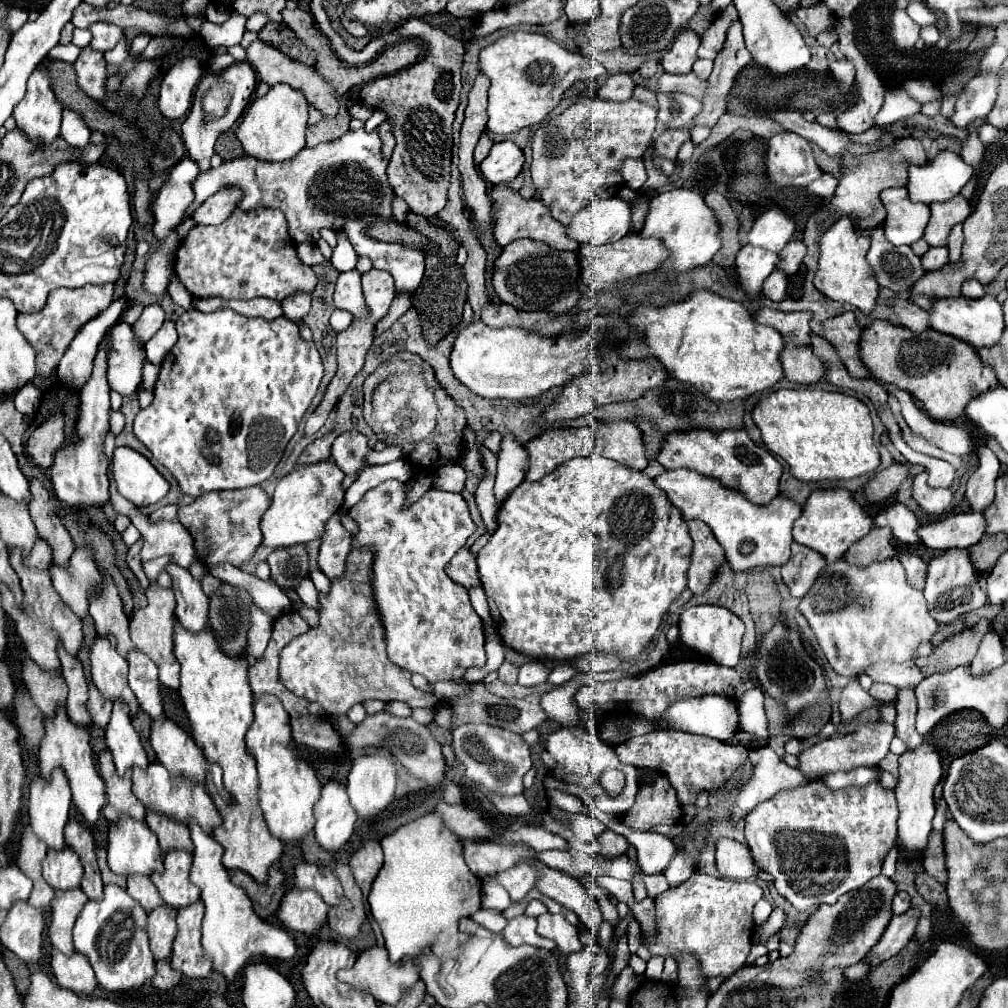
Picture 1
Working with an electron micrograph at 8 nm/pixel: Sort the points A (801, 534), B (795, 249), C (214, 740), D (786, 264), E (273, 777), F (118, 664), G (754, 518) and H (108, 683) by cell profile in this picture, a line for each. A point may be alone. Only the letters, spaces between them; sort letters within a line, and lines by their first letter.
A
B D
C
E
F H
G

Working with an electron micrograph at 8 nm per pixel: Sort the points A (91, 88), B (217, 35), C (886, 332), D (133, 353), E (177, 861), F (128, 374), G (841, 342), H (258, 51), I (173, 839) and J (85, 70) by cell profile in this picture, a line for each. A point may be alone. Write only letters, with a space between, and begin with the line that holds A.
A J
B
C
D F
E
G
H
I

